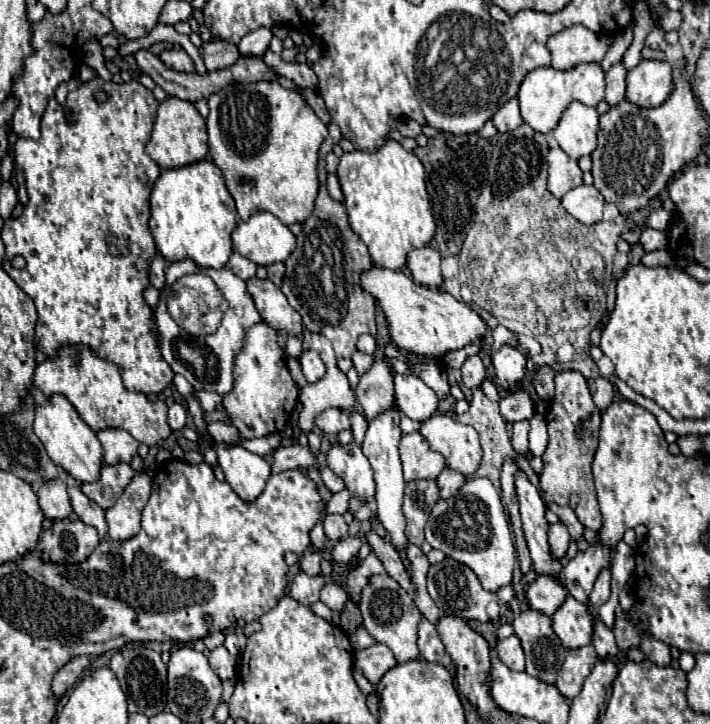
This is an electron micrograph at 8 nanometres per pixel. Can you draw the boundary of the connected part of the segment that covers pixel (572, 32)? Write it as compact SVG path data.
M569 26L547 40L551 52L551 66L557 70L571 70L577 64L601 62L607 48L611 46L609 36L595 34L585 26Z

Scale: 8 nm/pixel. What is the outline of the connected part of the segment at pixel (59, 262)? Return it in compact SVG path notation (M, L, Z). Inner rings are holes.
M95 78L69 92L65 104L51 98L41 116L41 138L17 138L15 142L15 168L23 172L29 204L19 218L7 220L1 232L7 250L1 266L33 298L39 312L35 328L37 348L45 356L55 356L61 346L87 344L101 358L119 366L127 390L143 394L159 394L173 380L171 366L161 358L153 310L143 298L143 290L149 286L149 266L157 254L147 222L149 194L161 170L145 152L157 106L153 92L137 78L121 84ZM97 92L105 92L107 100L97 102ZM17 254L27 262L23 270L11 266L11 258Z

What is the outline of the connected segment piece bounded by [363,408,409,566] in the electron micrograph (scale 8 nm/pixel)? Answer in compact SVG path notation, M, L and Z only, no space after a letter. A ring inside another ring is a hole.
M389 408L389 410L377 414L377 418L369 420L369 430L367 430L365 442L363 442L363 454L367 456L367 460L371 462L373 472L375 472L375 482L377 482L377 494L375 494L375 500L377 500L377 518L387 528L387 532L391 534L391 542L399 550L405 566L409 566L409 560L405 556L405 546L407 546L405 518L403 518L403 510L401 510L405 480L403 480L401 460L399 460L399 450L397 450L399 440L401 440L399 418L401 418L399 408Z

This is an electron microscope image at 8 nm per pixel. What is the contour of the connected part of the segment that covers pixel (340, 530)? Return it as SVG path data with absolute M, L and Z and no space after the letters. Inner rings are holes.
M327 514L323 520L323 526L325 526L325 536L331 542L337 542L347 536L347 524L341 514Z

